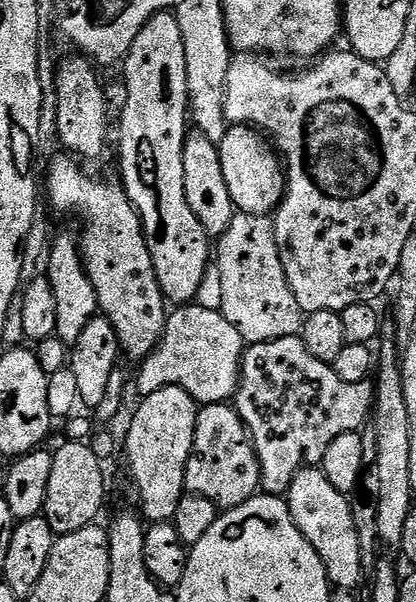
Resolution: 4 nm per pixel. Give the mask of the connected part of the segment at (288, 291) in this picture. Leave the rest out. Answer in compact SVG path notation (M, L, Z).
M237 212L216 243L220 312L241 333L243 342L281 342L302 331L304 314L284 274L273 220L265 214Z

